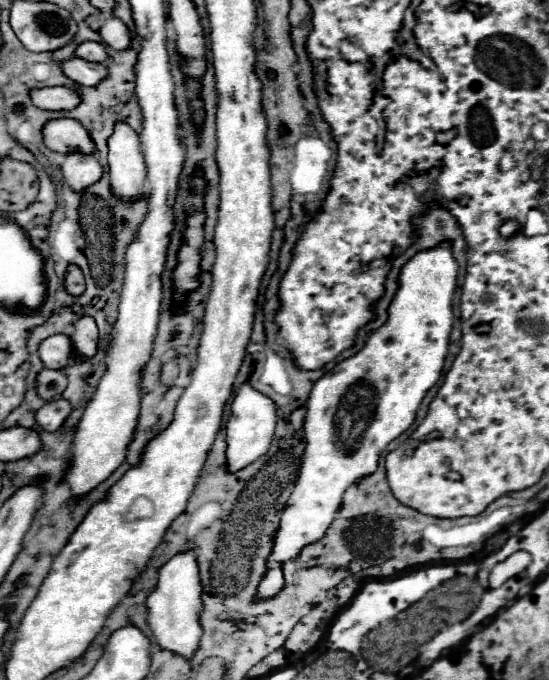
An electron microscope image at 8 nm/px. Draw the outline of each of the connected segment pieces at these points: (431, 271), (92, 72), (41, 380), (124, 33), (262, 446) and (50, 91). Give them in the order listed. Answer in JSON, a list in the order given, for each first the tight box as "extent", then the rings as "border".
[{"extent":[258,240,458,598],"border":[[[450,240],[414,254],[400,270],[388,320],[368,334],[362,350],[338,362],[314,384],[306,404],[306,450],[300,476],[282,512],[268,570],[258,588],[260,598],[270,598],[282,590],[284,560],[296,558],[304,544],[324,536],[336,518],[346,488],[372,474],[384,448],[412,426],[416,410],[430,386],[438,382],[448,354],[456,276],[458,264]]]},{"extent":[60,56,104,86],"border":[[[76,56],[62,62],[60,68],[62,68],[64,76],[68,76],[70,80],[74,80],[80,86],[92,86],[92,84],[98,84],[104,78],[104,64],[80,60]]]},{"extent":[36,368,68,400],"border":[[[44,368],[36,378],[36,392],[44,400],[54,400],[54,398],[60,398],[66,384],[68,384],[68,380],[62,370]]]},{"extent":[100,16,130,50],"border":[[[108,16],[100,28],[100,38],[104,44],[120,50],[120,48],[126,48],[128,42],[130,42],[130,32],[126,28],[126,24],[116,18],[116,16]]]},{"extent":[226,382,276,474],"border":[[[248,382],[242,384],[232,400],[232,416],[226,424],[226,470],[230,474],[246,468],[248,464],[256,462],[260,456],[264,456],[270,448],[272,436],[276,426],[276,406],[274,402],[256,392]]]},{"extent":[30,86,80,110],"border":[[[46,86],[46,88],[34,88],[30,92],[30,98],[34,106],[42,110],[72,110],[80,104],[80,96],[64,86]]]}]

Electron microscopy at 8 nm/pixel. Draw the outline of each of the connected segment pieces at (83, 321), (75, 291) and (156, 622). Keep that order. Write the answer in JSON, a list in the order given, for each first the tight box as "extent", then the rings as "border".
[{"extent":[70,316,98,358],"border":[[[82,316],[74,322],[74,332],[70,334],[70,340],[74,348],[84,354],[86,358],[92,358],[96,354],[96,344],[98,344],[98,326],[94,318]]]},{"extent":[64,264,84,296],"border":[[[74,264],[68,266],[66,278],[64,278],[64,288],[72,296],[80,296],[84,292],[84,276],[82,276],[82,270],[78,266],[74,266]]]},{"extent":[146,550,202,658],"border":[[[188,550],[174,556],[170,562],[162,566],[158,574],[158,586],[146,600],[148,626],[156,636],[160,648],[168,648],[174,654],[188,658],[196,652],[202,638],[202,628],[198,622],[200,604],[202,604],[202,586],[198,582],[198,564],[194,552]]]}]

